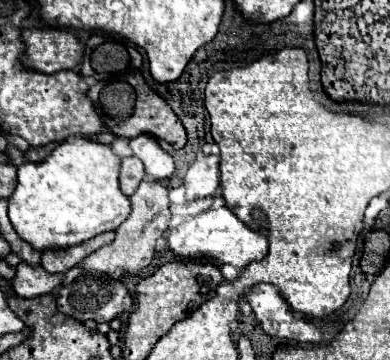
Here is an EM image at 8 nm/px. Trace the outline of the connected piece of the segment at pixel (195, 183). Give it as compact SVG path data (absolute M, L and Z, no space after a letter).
M202 156L198 158L184 176L186 186L186 200L198 200L214 196L220 186L220 172L218 172L218 156Z

